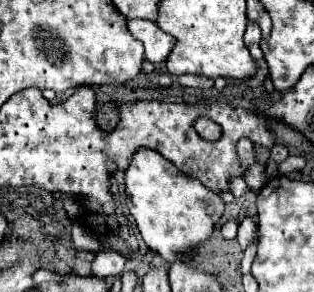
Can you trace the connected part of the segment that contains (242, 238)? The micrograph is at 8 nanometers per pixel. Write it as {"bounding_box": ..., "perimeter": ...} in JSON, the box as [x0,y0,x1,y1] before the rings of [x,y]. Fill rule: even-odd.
{"bounding_box":[237,217,257,249],"perimeter":[[[243,217],[241,221],[239,221],[239,231],[237,231],[237,243],[241,245],[241,249],[245,249],[249,243],[251,243],[251,239],[253,239],[253,233],[255,233],[255,229],[257,229],[257,225],[255,225],[255,221],[251,219],[251,217]]]}

